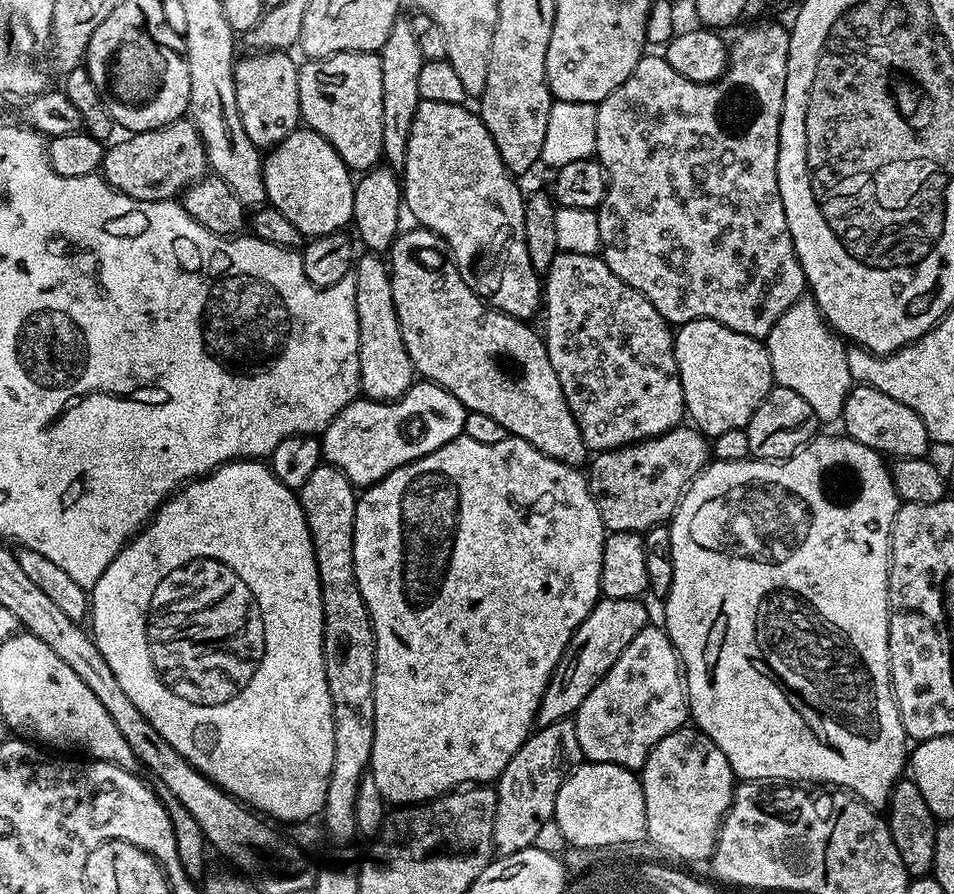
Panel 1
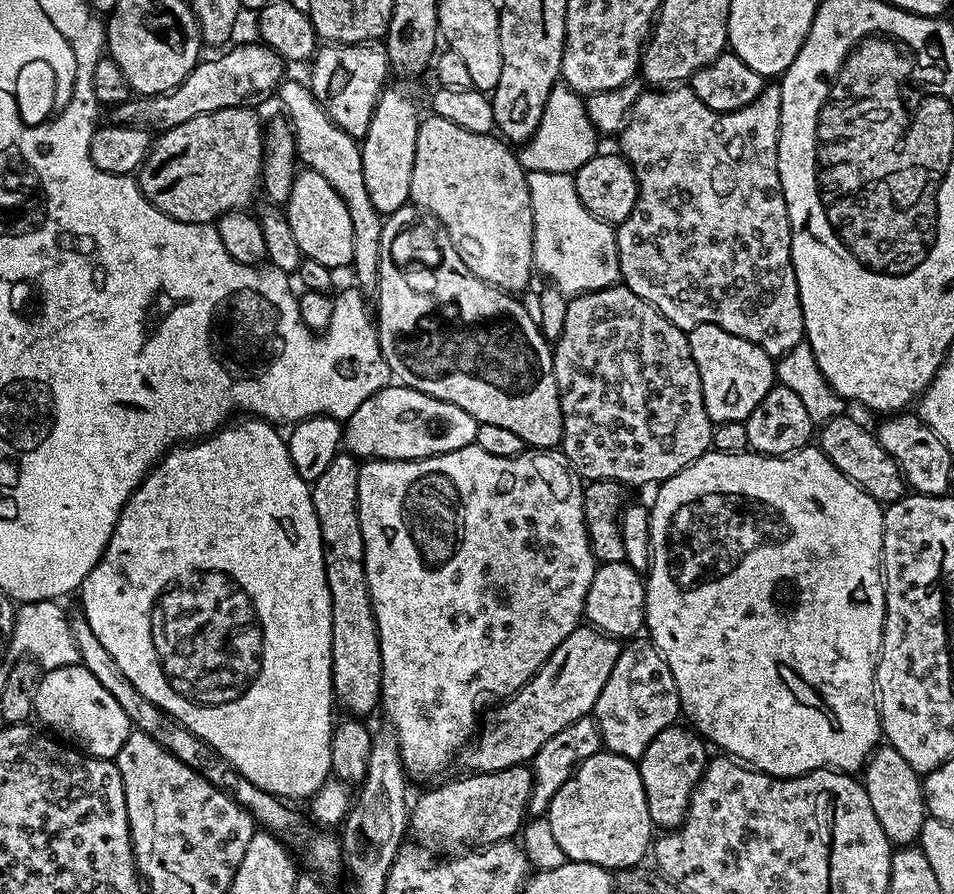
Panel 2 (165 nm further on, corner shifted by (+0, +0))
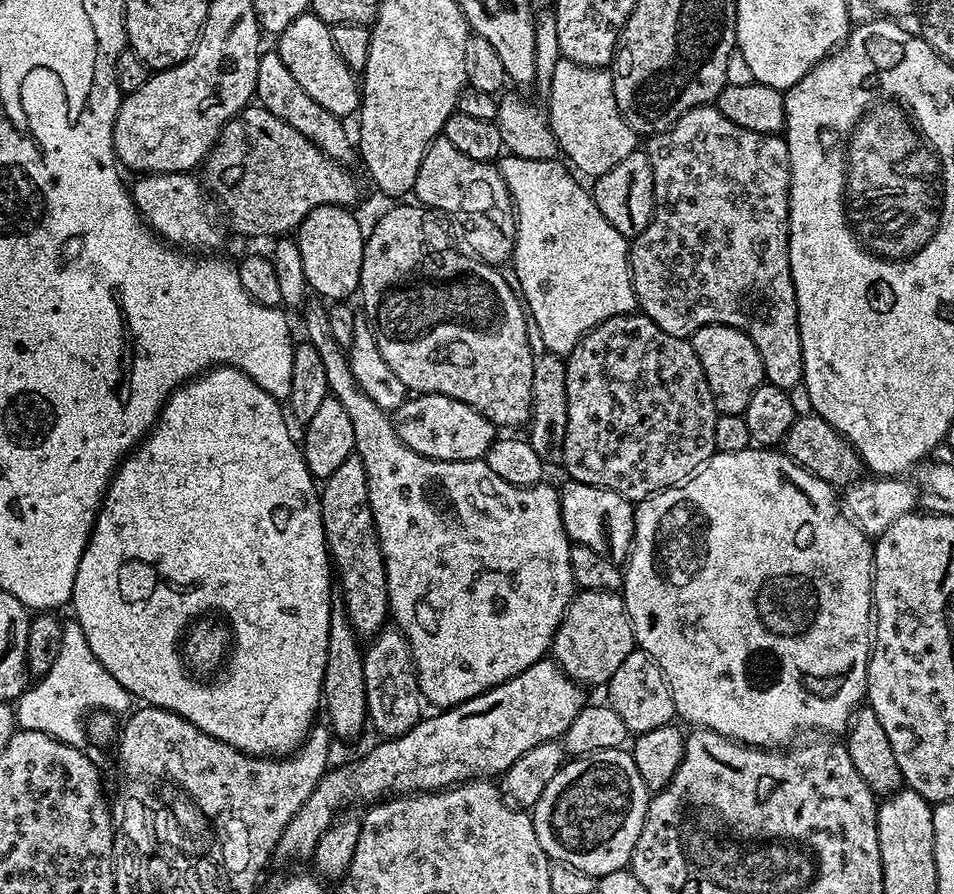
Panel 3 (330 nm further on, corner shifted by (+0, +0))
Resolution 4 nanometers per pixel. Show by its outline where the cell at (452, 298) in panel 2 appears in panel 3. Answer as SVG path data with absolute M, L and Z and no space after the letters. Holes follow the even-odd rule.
M408 202L397 203L400 204L397 208L390 209L373 226L372 232L370 228L364 242L364 253L362 254L358 296L364 299L365 313L363 312L363 315L372 328L374 342L378 342L380 356L386 358L386 366L390 366L390 370L394 370L394 374L398 374L398 378L402 378L402 382L408 387L409 393L449 396L458 402L466 402L466 406L478 410L478 414L486 417L491 424L495 424L497 429L523 429L532 416L532 375L534 374L536 356L534 351L532 352L533 337L530 335L530 320L526 315L525 305L522 303L517 289L513 287L510 280L510 285L508 285L508 280L500 273L501 269L499 267L477 260L475 256L467 251L455 252L454 249L448 248L448 240L444 237L448 232L448 228L439 220L441 217L433 209L423 207L416 202L411 202L412 204L404 203Z

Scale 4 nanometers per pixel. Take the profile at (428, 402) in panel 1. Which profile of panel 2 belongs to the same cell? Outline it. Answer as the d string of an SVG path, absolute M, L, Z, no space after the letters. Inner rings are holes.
M389 386L377 390L350 414L342 428L342 444L357 458L421 460L474 444L477 427L476 420L466 410L458 410L450 402L430 398L413 388Z

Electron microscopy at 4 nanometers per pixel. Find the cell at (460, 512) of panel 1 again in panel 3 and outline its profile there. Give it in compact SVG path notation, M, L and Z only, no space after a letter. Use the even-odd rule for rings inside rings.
M312 294L305 299L302 305L302 313L304 312L304 328L308 331L308 336L306 336L307 343L314 346L314 350L318 350L318 355L322 358L322 366L326 369L326 382L328 383L328 391L331 395L335 396L338 402L342 402L342 407L346 410L346 415L350 417L350 422L354 425L354 446L356 447L355 455L362 458L362 466L366 466L366 482L368 483L368 505L372 511L372 517L376 523L376 533L380 539L380 549L384 555L384 569L386 570L386 586L388 587L388 610L391 616L391 619L396 624L395 627L399 631L403 632L404 637L408 640L408 645L412 651L412 661L416 667L416 677L418 678L418 686L420 687L421 697L425 701L428 700L432 704L437 704L435 707L437 709L443 710L446 708L455 708L456 705L466 702L470 698L475 696L481 696L484 692L490 691L492 688L497 688L500 684L505 684L510 678L514 678L518 674L522 674L522 670L526 670L530 666L534 666L534 662L545 659L549 655L550 649L552 647L552 639L554 634L558 630L558 626L562 622L564 617L564 612L568 609L568 603L572 601L572 597L576 595L578 589L576 586L576 579L574 574L570 570L570 550L572 549L572 544L568 539L566 530L562 526L562 510L560 509L560 494L555 487L551 488L548 485L548 482L541 482L539 484L532 484L529 488L523 488L522 486L514 486L510 482L506 482L502 478L498 478L494 474L494 470L490 470L490 466L481 458L478 460L431 460L426 458L422 454L418 454L414 450L410 450L402 442L402 438L398 438L396 433L396 428L392 425L392 417L389 415L385 409L379 408L374 402L374 398L370 394L366 394L363 388L360 387L356 382L356 374L352 371L350 362L346 355L345 349L338 346L338 342L334 338L334 334L330 334L330 318L328 317L328 308L326 307L325 301L321 297Z

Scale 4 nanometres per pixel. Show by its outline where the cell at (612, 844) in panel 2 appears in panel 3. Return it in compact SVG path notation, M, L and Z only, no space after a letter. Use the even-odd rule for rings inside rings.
M598 748L587 756L569 759L560 767L558 774L550 778L546 790L542 790L542 798L538 798L538 802L530 808L534 834L538 834L538 842L549 861L569 864L597 878L622 872L631 865L632 851L638 842L638 834L642 834L648 813L649 799L648 787L642 782L642 774L638 774L638 766L634 766L631 751Z

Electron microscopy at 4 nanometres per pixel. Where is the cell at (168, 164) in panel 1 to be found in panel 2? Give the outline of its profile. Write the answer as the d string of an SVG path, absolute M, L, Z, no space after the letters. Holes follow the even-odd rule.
M251 107L214 110L210 114L198 114L182 126L159 133L151 141L148 156L138 169L138 183L142 194L162 214L178 222L212 224L222 214L249 207L252 195L261 187L261 172L264 168L264 136L262 120L255 116Z

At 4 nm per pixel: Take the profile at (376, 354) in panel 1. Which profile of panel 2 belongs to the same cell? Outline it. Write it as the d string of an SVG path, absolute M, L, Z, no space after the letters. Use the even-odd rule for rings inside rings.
M285 78L280 81L279 96L284 103L283 115L287 117L296 143L299 163L305 169L322 174L322 178L326 178L326 182L330 182L330 186L338 190L338 198L346 202L346 211L350 213L350 230L354 234L350 268L351 271L356 271L355 283L368 290L375 289L378 282L384 220L374 202L370 202L370 194L366 190L366 174L362 174L360 144L350 134L346 134L346 130L337 126L330 114L326 114L326 110L322 110L307 83L299 84L296 80Z

